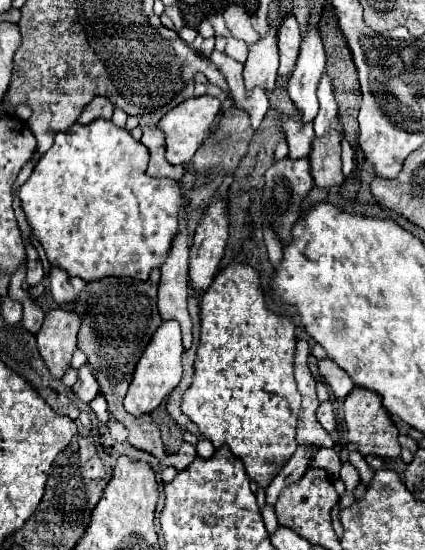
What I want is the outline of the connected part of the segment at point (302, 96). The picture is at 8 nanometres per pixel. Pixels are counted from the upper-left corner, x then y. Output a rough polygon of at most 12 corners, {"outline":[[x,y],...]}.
{"outline":[[309,27],[289,97],[311,123],[319,111],[317,85],[325,53],[317,29]]}

